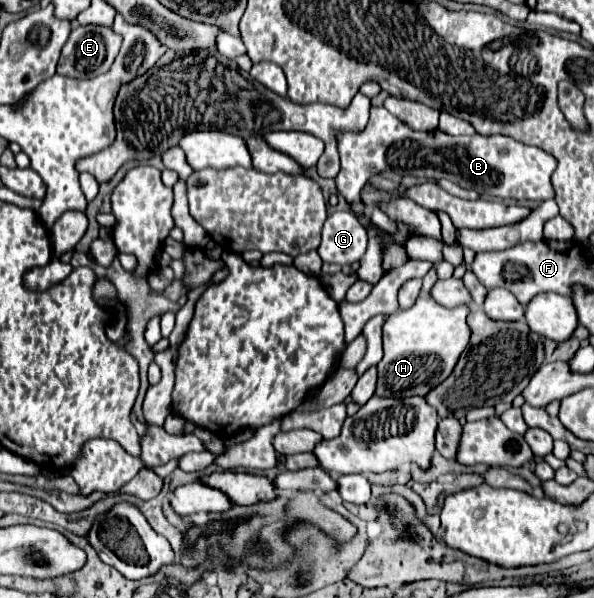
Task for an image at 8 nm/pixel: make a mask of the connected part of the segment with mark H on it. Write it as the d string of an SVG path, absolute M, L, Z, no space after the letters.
M417 298L407 310L397 310L387 316L383 324L383 350L385 356L379 362L377 396L407 398L425 396L431 388L441 384L455 368L463 348L467 348L471 332L465 322L469 314L467 306L453 310L443 308L433 298Z

